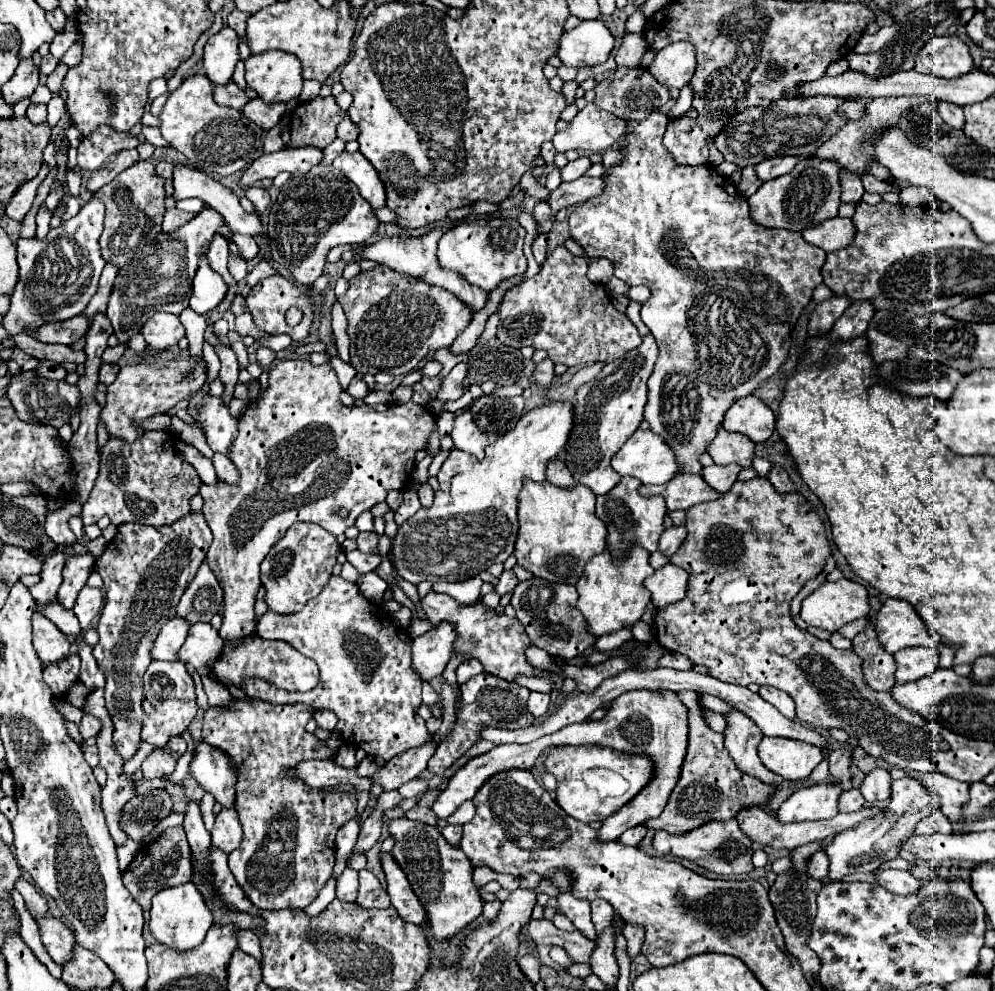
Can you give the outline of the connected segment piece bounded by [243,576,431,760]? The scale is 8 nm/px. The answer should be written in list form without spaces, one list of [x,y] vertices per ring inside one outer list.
[[[331,576],[329,584],[317,598],[311,598],[305,608],[297,614],[277,614],[267,610],[257,624],[257,634],[269,640],[285,640],[303,656],[309,656],[317,662],[321,670],[319,684],[305,694],[299,692],[285,692],[277,690],[265,680],[249,680],[243,686],[243,692],[259,698],[269,704],[307,704],[313,710],[333,710],[337,718],[345,720],[343,728],[343,742],[349,742],[353,748],[363,748],[369,756],[381,756],[383,760],[391,760],[409,748],[423,746],[431,740],[431,732],[425,726],[425,720],[417,714],[421,706],[421,678],[411,666],[411,644],[413,640],[397,628],[391,616],[383,610],[377,610],[373,602],[359,594],[359,588],[351,582],[345,582],[341,576]]]

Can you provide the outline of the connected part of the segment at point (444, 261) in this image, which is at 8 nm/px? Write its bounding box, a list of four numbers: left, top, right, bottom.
[437,218,525,292]

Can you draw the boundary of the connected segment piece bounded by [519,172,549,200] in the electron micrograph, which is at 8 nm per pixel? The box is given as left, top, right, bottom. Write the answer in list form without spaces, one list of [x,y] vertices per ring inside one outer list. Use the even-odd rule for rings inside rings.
[[[529,172],[521,176],[521,182],[519,182],[519,184],[521,184],[521,190],[527,192],[529,196],[533,196],[533,198],[539,198],[539,200],[541,200],[541,198],[547,198],[547,196],[549,196],[549,192],[547,192],[547,190],[537,182],[537,178],[535,178],[533,174],[529,174]]]

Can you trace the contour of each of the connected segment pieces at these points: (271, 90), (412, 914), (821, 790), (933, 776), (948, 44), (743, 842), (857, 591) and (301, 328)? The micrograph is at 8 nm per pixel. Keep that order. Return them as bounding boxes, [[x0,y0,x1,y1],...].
[[245,52,301,104],[381,852,425,924],[777,784,841,824],[913,772,969,834],[915,36,975,78],[653,818,753,874],[801,578,871,632],[247,274,313,340]]

